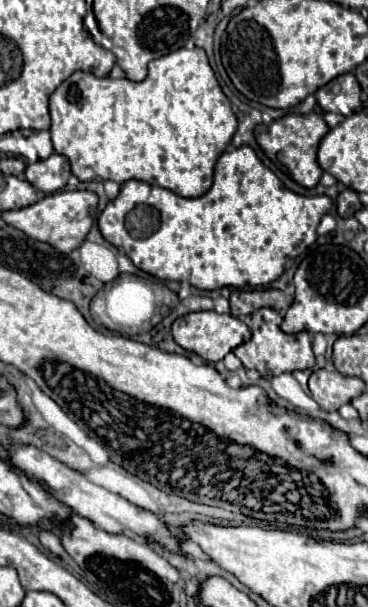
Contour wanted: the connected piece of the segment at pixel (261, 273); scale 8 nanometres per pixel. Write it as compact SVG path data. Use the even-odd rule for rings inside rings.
M243 145L219 157L213 187L205 195L185 199L163 187L133 179L121 185L119 195L109 201L97 223L101 235L125 251L137 269L163 281L189 281L197 289L213 291L221 287L259 287L279 279L285 261L315 243L317 225L329 209L331 199L327 195L305 197L285 189L277 175L257 159L255 151ZM139 203L151 207L139 211L135 209Z

